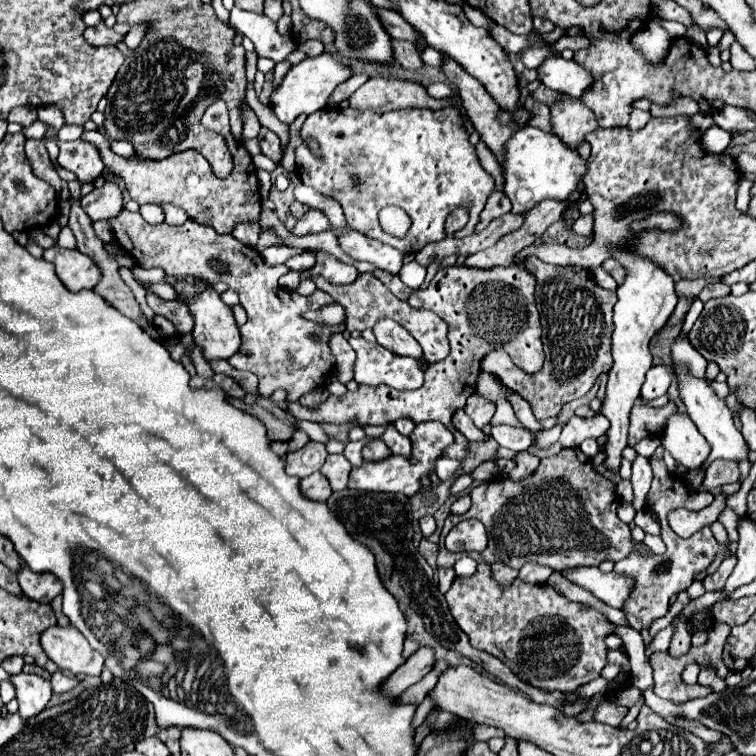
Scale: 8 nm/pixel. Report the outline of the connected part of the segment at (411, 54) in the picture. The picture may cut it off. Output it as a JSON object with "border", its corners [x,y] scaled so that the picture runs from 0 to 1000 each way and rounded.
{"border":[[[519,52],[519,60],[521,60],[521,78],[534,89],[534,91],[542,91],[542,94],[553,94],[561,89],[561,81],[550,65],[550,60],[540,57],[540,54],[524,54]]]}

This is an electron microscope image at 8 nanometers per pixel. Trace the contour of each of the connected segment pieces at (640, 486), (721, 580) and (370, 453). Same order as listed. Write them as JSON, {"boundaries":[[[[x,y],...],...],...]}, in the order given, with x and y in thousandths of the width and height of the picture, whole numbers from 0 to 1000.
{"boundaries":[[[[844,604],[836,612],[836,630],[833,636],[839,652],[836,668],[841,676],[851,675],[854,671],[854,655],[858,651],[860,639],[862,639],[862,620],[860,620],[857,607]]],[[[968,734],[968,737],[960,737],[942,761],[934,761],[931,769],[929,769],[931,776],[934,776],[934,782],[955,779],[958,771],[960,771],[960,766],[963,766],[963,761],[966,761],[968,753],[971,753],[971,747],[974,747],[974,737],[971,737],[971,734]]],[[[495,581],[495,583],[484,586],[479,594],[479,604],[484,610],[503,610],[503,607],[513,604],[513,599],[516,599],[516,594],[508,589],[505,581]]]]}

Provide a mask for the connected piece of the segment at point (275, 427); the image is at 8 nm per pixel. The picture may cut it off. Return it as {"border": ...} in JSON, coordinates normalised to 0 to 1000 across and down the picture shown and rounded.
{"border":[[[299,522],[299,530],[302,530],[302,533],[307,533],[307,536],[312,536],[312,541],[320,541],[320,544],[325,544],[325,546],[336,549],[339,554],[344,552],[344,557],[352,562],[352,570],[354,570],[354,581],[357,581],[357,583],[381,583],[381,581],[384,581],[384,575],[386,575],[389,565],[386,565],[386,562],[381,562],[381,560],[373,560],[373,557],[362,554],[352,541],[347,541],[347,538],[341,538],[341,536],[325,538],[317,528],[302,525],[302,522]]]}

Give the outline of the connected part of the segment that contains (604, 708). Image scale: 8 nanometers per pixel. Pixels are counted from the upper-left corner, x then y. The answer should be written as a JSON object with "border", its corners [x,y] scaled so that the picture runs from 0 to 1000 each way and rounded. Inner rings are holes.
{"border":[[[799,927],[799,933],[794,933],[794,938],[788,940],[788,954],[794,956],[802,956],[802,959],[810,959],[810,962],[817,962],[823,948],[831,943],[828,935],[820,935],[820,933],[812,933],[812,930],[804,930]]]}

